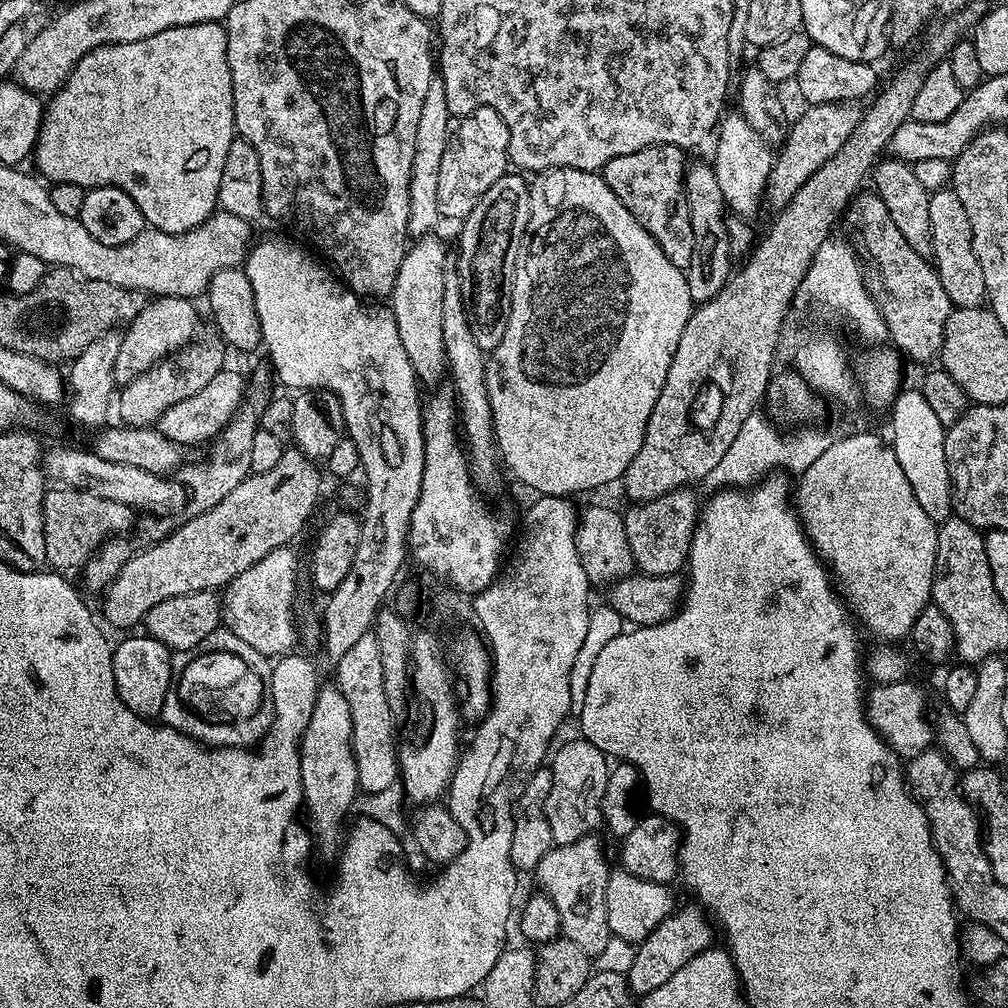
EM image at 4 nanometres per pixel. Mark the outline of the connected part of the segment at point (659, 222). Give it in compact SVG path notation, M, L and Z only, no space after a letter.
M655 144L634 150L634 154L610 158L602 170L606 186L618 194L622 206L638 218L654 242L658 242L662 254L682 269L690 266L690 258L694 254L694 230L690 230L690 214L684 197L684 156L685 149L678 146Z

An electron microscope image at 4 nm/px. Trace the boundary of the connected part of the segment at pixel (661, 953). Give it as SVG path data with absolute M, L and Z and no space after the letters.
M693 906L693 908L677 907L672 915L666 917L645 940L638 944L635 949L637 952L632 956L632 965L626 968L628 987L637 997L643 998L654 990L658 990L658 986L666 986L668 979L678 970L682 970L682 966L686 966L686 962L690 962L690 958L694 958L705 952L707 948L713 947L712 928L714 932L713 921L706 915L705 909L699 906Z

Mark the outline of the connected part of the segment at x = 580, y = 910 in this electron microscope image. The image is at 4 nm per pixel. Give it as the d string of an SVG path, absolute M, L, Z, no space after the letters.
M596 834L583 836L573 844L554 846L534 870L534 877L544 887L541 888L543 895L551 898L554 906L558 906L563 939L574 942L574 946L582 946L590 958L602 955L608 948L608 940L613 939L610 926L607 925L606 910L610 867L598 837Z

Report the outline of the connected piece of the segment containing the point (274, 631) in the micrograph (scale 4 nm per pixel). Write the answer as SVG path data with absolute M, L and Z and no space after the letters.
M291 547L270 550L262 562L254 562L250 570L238 574L222 592L222 624L223 627L233 631L242 638L247 645L254 646L255 650L271 658L279 658L289 655L296 644L296 632L298 636L298 624L296 628L296 575L300 572L300 564L292 553Z

